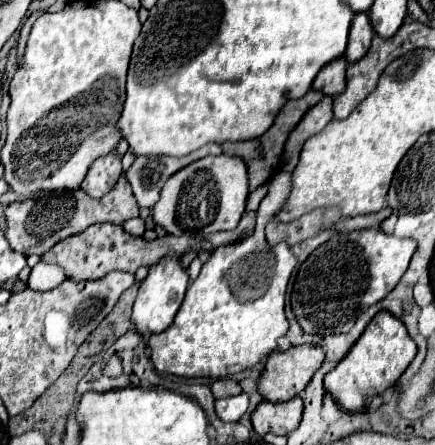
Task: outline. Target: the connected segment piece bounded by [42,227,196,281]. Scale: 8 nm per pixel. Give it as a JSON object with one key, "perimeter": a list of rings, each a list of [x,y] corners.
{"perimeter":[[[88,227],[78,235],[66,237],[62,243],[56,243],[50,251],[42,255],[44,263],[54,263],[64,269],[70,279],[84,281],[84,279],[102,279],[110,271],[128,271],[136,273],[138,267],[154,265],[160,261],[170,249],[176,251],[178,255],[184,255],[188,247],[196,245],[192,237],[174,237],[174,235],[164,235],[154,241],[146,241],[144,237],[134,237],[126,233],[122,227]]]}

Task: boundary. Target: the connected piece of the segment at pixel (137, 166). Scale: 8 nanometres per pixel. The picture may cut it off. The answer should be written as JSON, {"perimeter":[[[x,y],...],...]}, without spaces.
{"perimeter":[[[208,143],[186,157],[162,157],[162,155],[136,157],[132,167],[126,171],[126,177],[134,189],[138,205],[152,209],[160,199],[160,189],[174,173],[178,173],[182,167],[190,165],[192,161],[198,161],[206,155],[220,155],[220,153],[222,149],[218,143]]]}

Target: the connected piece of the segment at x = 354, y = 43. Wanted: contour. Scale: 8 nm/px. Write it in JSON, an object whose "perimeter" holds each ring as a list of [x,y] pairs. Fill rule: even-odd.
{"perimeter":[[[356,13],[354,19],[352,19],[350,37],[348,37],[346,53],[344,53],[348,63],[360,61],[366,55],[366,51],[370,47],[370,41],[372,41],[372,35],[374,35],[374,29],[370,25],[368,13]]]}

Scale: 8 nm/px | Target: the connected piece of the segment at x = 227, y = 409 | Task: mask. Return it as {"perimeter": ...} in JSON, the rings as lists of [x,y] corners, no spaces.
{"perimeter":[[[240,393],[236,397],[226,397],[226,399],[218,399],[216,401],[216,415],[224,423],[240,421],[240,417],[246,413],[246,409],[248,409],[248,395],[246,393]]]}

